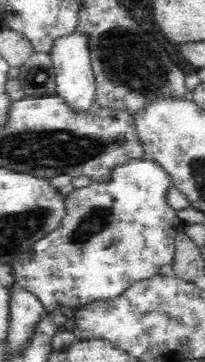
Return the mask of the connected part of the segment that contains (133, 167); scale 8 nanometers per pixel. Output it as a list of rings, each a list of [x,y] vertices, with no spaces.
[[[143,155],[117,165],[107,181],[92,181],[75,189],[67,196],[67,217],[63,225],[16,259],[16,283],[37,294],[45,309],[50,310],[57,304],[81,307],[93,298],[115,297],[132,281],[153,277],[163,265],[173,261],[175,237],[185,225],[179,218],[179,210],[167,198],[171,186],[173,178],[166,167],[159,160]]]

